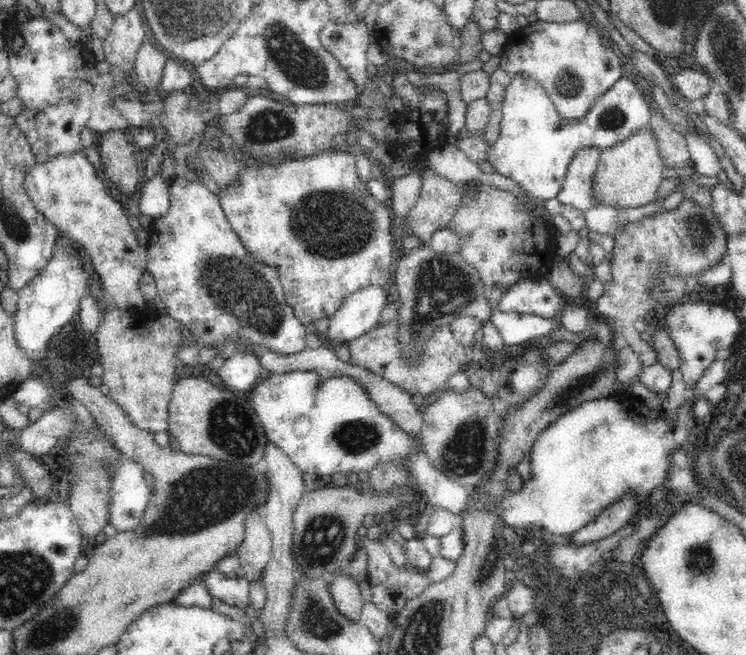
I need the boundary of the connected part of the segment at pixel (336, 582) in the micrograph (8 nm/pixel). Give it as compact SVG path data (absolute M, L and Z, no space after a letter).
M335 571L329 576L331 580L331 597L337 611L352 622L359 622L365 600L360 595L362 584L352 579L350 575L342 575Z

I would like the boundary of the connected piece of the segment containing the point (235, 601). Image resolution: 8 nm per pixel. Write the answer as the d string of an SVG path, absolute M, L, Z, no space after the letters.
M215 568L204 575L204 586L213 598L219 598L228 604L236 605L251 614L248 580L244 577L227 577L224 574L220 574Z

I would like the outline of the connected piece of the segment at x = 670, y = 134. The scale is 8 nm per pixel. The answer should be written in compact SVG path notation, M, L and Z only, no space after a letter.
M652 114L650 118L650 131L658 141L658 149L662 155L665 166L684 166L690 162L690 151L684 135L674 130L672 124L664 119L662 114Z

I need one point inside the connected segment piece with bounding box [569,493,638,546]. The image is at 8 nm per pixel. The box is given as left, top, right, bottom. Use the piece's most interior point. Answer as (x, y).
(611, 519)

